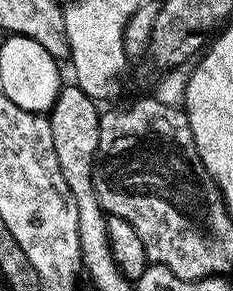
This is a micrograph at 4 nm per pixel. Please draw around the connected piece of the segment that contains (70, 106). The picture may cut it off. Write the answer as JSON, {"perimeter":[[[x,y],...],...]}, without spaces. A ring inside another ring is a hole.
{"perimeter":[[[69,82],[62,87],[61,93],[55,98],[53,107],[49,109],[49,125],[51,139],[55,142],[55,158],[59,158],[59,170],[63,170],[63,182],[67,182],[67,190],[71,190],[71,198],[79,206],[97,204],[97,191],[93,185],[93,169],[99,159],[99,126],[102,113],[97,112],[98,101],[91,99]]]}

